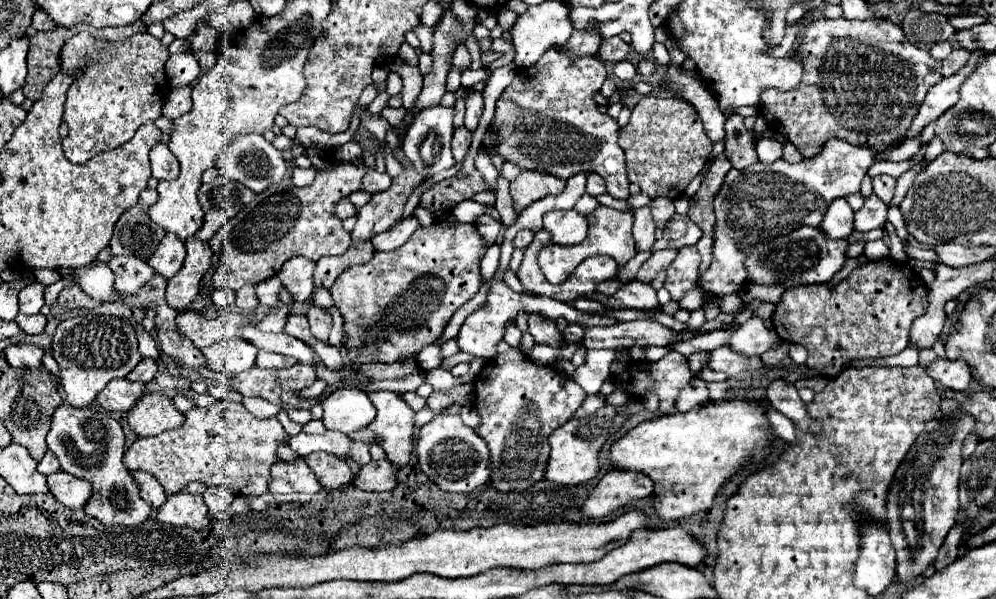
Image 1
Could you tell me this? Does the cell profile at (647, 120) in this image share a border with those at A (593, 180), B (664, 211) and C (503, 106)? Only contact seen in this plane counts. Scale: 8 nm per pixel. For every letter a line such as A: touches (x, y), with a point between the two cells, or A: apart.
A: apart
B: touches (664, 197)
C: touches (623, 156)

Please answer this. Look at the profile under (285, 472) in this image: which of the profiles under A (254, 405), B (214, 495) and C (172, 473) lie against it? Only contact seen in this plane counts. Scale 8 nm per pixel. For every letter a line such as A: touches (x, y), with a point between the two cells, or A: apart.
A: apart
B: apart
C: touches (270, 474)

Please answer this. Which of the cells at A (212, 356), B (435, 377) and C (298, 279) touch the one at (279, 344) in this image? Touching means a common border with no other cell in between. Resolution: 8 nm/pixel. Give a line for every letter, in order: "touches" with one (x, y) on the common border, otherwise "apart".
A: touches (248, 342)
B: apart
C: apart

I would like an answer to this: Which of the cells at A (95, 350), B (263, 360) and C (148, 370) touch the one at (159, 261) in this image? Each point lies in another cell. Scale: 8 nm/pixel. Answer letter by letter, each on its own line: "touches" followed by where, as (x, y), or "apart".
A: apart
B: apart
C: apart

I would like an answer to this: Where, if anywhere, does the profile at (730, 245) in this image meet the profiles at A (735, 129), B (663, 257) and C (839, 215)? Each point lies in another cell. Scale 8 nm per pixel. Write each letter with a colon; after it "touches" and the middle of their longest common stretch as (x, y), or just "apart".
A: touches (745, 167)
B: apart
C: touches (828, 207)

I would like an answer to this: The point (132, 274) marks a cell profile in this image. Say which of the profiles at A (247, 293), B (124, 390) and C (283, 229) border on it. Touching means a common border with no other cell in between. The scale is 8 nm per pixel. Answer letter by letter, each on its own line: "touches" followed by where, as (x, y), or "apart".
A: apart
B: apart
C: apart

